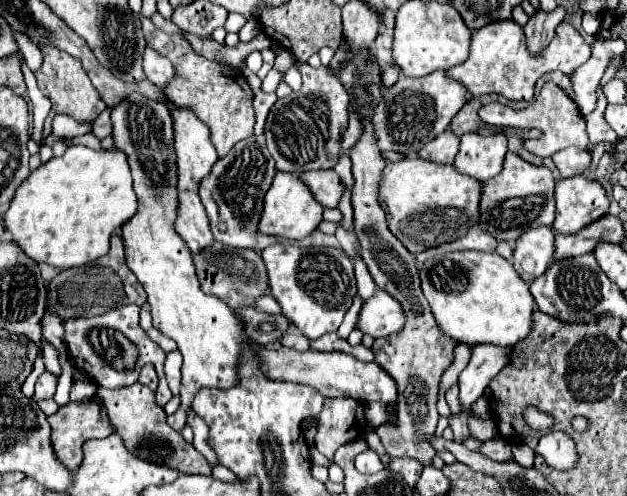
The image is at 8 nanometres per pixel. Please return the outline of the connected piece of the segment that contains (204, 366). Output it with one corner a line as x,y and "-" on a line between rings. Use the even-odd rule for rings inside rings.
132,92
112,108
110,116
114,148
126,154
132,170
134,192
138,196
138,210
122,224
120,234
126,250
126,264
148,294
154,328
172,338
184,356
180,408
167,417
168,425
181,431
186,424
186,411
190,410
192,400
200,388
228,390
240,382
238,364
242,356
242,344
248,344
250,338
244,334
242,324
234,316
232,308
228,308
216,296
206,296
202,292
192,264
192,254
172,228
178,206
178,188
174,160
176,154
172,148
172,118
168,108
162,102

